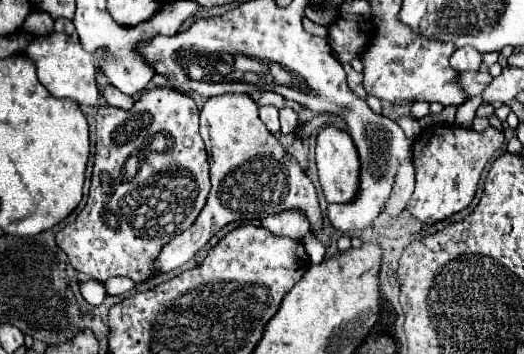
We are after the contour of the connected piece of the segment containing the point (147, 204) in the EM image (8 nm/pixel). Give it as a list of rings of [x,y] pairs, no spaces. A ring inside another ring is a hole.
[[[169,87],[147,89],[129,111],[111,105],[99,107],[95,135],[97,143],[93,179],[87,205],[75,217],[75,221],[65,225],[61,233],[57,233],[55,241],[67,253],[69,263],[77,271],[87,273],[101,283],[117,275],[127,275],[135,283],[143,283],[151,277],[151,261],[161,251],[161,247],[181,231],[189,229],[207,203],[211,181],[205,143],[199,135],[199,109],[193,97],[181,91]]]

